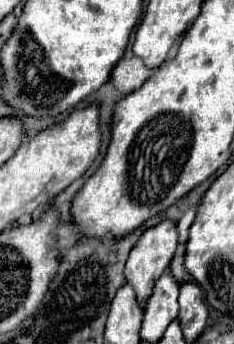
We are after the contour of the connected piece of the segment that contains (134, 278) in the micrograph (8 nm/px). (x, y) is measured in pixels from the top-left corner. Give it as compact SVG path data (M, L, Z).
M162 220L158 226L146 230L138 244L132 248L124 268L126 282L136 290L140 306L152 296L156 280L168 270L170 260L178 246L178 230L170 220Z

